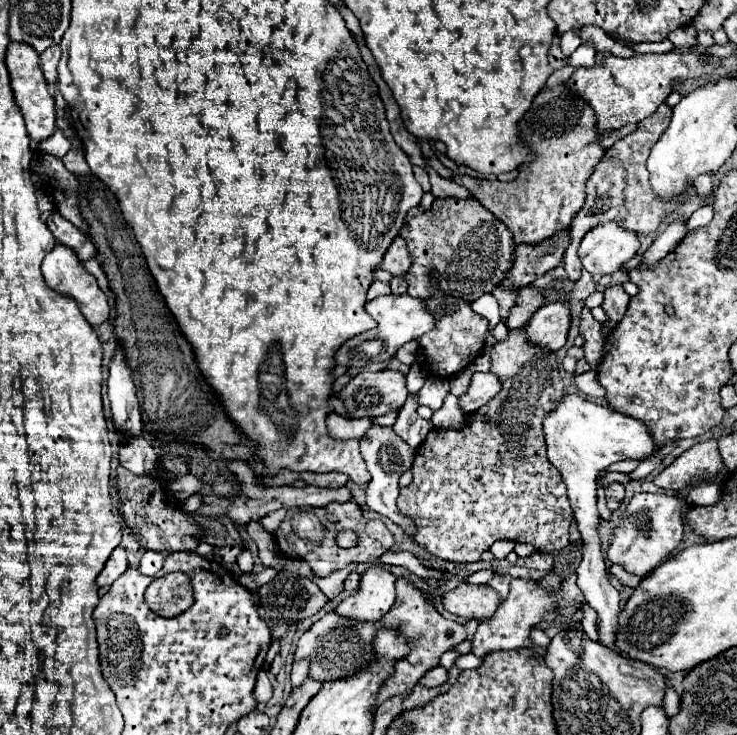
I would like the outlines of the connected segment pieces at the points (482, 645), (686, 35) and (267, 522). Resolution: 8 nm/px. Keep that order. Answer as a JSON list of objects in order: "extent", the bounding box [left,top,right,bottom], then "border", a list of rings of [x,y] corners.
[{"extent":[472,575,586,657],"border":[[[568,575],[562,579],[560,589],[548,591],[540,587],[532,579],[512,579],[508,597],[500,603],[496,615],[492,619],[486,619],[480,623],[474,639],[472,639],[472,653],[478,657],[484,657],[492,651],[502,649],[520,649],[530,647],[530,631],[544,619],[548,623],[556,619],[574,619],[578,611],[582,611],[582,605],[586,603],[582,591],[576,585],[576,575]]]},{"extent":[667,25,697,49],"border":[[[693,25],[680,27],[667,37],[677,48],[688,49],[697,44],[697,33]]]},{"extent":[260,509,286,535],"border":[[[280,509],[280,511],[274,511],[274,513],[266,515],[266,517],[262,517],[260,523],[262,523],[262,527],[264,527],[268,533],[274,535],[274,531],[280,527],[280,523],[284,521],[284,517],[286,517],[286,511]]]}]

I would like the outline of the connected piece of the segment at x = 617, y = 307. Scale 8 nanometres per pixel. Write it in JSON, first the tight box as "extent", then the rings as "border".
{"extent":[602,285,630,327],"border":[[[612,285],[604,291],[604,303],[602,309],[608,313],[612,325],[614,327],[618,321],[622,321],[624,313],[628,311],[628,303],[630,303],[630,295],[624,291],[622,285]]]}

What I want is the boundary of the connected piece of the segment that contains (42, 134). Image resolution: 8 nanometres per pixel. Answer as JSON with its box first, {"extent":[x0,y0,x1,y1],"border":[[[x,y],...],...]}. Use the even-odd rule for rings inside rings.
{"extent":[6,43,56,143],"border":[[[10,43],[8,53],[6,53],[6,69],[8,69],[8,75],[10,75],[10,87],[12,87],[12,93],[14,93],[14,101],[20,109],[20,113],[24,115],[30,139],[34,143],[48,139],[56,129],[56,121],[54,121],[56,109],[54,109],[54,97],[48,93],[48,85],[46,85],[44,75],[38,67],[38,55],[34,53],[34,49],[30,49],[30,45]]]}

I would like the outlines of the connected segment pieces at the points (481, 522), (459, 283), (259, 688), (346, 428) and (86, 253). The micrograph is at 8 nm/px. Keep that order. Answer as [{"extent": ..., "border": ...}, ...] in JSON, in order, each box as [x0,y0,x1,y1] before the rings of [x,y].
[{"extent":[398,323,574,563],"border":[[[526,323],[520,327],[520,329],[510,329],[508,331],[508,339],[504,343],[496,343],[494,347],[494,353],[492,353],[492,373],[498,373],[498,377],[502,377],[502,391],[498,393],[498,397],[494,397],[494,401],[486,403],[482,409],[478,409],[476,413],[472,413],[470,417],[470,423],[464,427],[464,429],[432,429],[432,433],[428,433],[426,441],[418,447],[418,457],[412,465],[412,473],[414,473],[414,479],[408,487],[400,489],[400,497],[398,497],[398,507],[406,513],[406,515],[414,515],[414,521],[416,521],[416,529],[418,529],[418,543],[420,545],[428,545],[428,553],[434,555],[434,557],[440,557],[440,559],[448,559],[448,561],[460,561],[460,563],[466,563],[466,561],[478,561],[480,555],[498,539],[508,539],[508,541],[514,541],[514,543],[532,543],[536,549],[540,549],[542,553],[554,553],[554,551],[560,551],[568,545],[568,537],[570,537],[570,525],[574,521],[574,513],[572,513],[572,507],[568,503],[568,495],[566,495],[566,483],[562,481],[562,475],[560,471],[548,461],[546,457],[546,443],[544,443],[544,431],[542,431],[542,421],[544,417],[554,409],[558,407],[558,403],[562,401],[564,397],[564,381],[560,377],[560,371],[558,371],[558,361],[556,361],[556,353],[548,351],[546,347],[538,347],[538,345],[532,345],[528,339],[526,339]]]},{"extent":[400,197,516,303],"border":[[[474,197],[434,199],[428,211],[420,207],[410,209],[400,237],[408,243],[412,255],[410,273],[404,275],[408,281],[408,295],[412,297],[422,297],[430,287],[430,271],[438,271],[438,289],[444,295],[454,295],[472,303],[484,293],[492,293],[514,263],[516,243],[510,229]]]},{"extent":[254,671,272,701],"border":[[[264,671],[258,673],[258,685],[254,689],[254,697],[258,697],[258,701],[270,701],[272,697],[272,683]]]},{"extent":[326,413,374,439],"border":[[[332,413],[326,421],[328,431],[334,439],[354,439],[354,437],[362,437],[374,423],[372,419],[344,419],[338,413]]]},{"extent":[46,213,94,261],"border":[[[52,213],[46,221],[46,227],[54,235],[54,239],[60,245],[72,249],[80,261],[94,257],[94,245],[90,245],[90,239],[78,227],[70,225],[70,221],[66,221],[60,213]]]}]

